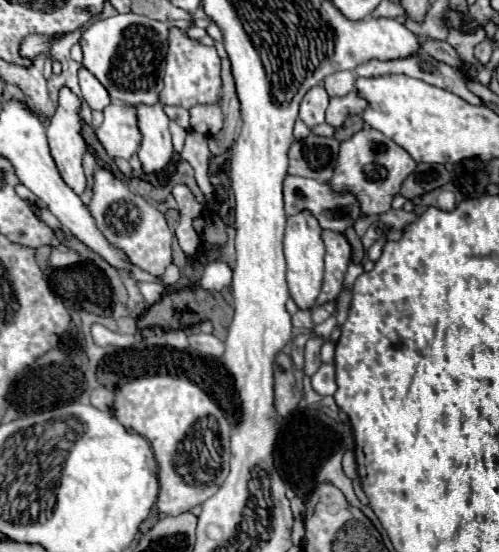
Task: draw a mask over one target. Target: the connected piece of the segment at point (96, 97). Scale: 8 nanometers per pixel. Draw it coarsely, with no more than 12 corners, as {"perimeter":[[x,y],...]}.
{"perimeter":[[85,67],[79,69],[81,95],[91,109],[111,103],[105,87]]}

